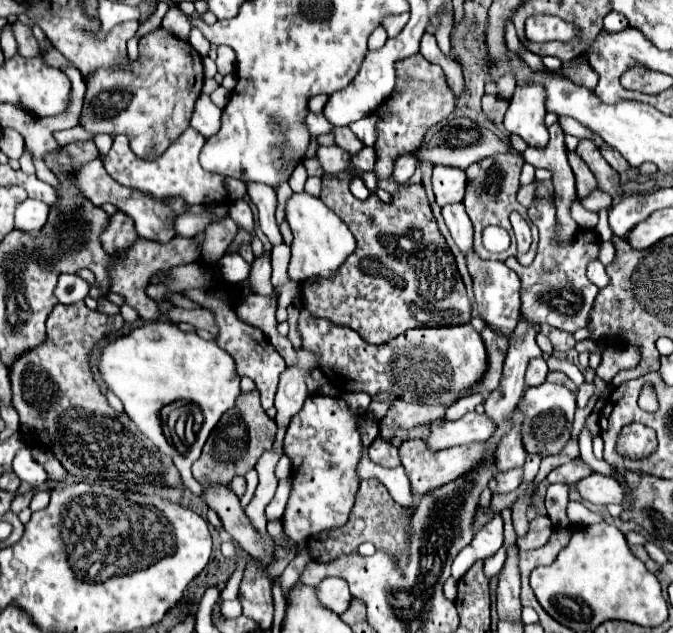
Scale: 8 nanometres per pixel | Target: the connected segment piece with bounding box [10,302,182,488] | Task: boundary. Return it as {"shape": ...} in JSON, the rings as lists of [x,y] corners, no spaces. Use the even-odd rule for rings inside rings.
{"shape":[[[84,302],[68,306],[58,304],[50,312],[44,346],[24,354],[10,370],[14,408],[20,414],[20,424],[24,428],[30,432],[48,432],[52,454],[82,482],[154,482],[168,488],[182,488],[182,478],[172,458],[162,454],[142,432],[138,432],[124,412],[116,412],[94,380],[90,368],[92,348],[122,326],[124,320],[120,314],[110,318],[98,310],[90,310]]]}

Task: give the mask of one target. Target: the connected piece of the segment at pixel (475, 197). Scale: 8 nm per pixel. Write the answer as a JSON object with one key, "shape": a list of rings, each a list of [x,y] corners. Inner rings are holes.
{"shape":[[[500,154],[496,158],[484,158],[480,162],[474,162],[472,166],[466,168],[468,188],[466,188],[466,196],[464,196],[462,204],[466,206],[466,214],[470,216],[472,226],[474,226],[474,250],[484,260],[502,260],[504,262],[508,256],[516,256],[518,254],[516,252],[516,242],[512,242],[506,252],[500,252],[500,254],[488,252],[482,246],[482,230],[486,226],[502,226],[508,232],[512,232],[508,214],[514,212],[514,210],[520,212],[520,214],[526,214],[526,208],[516,202],[516,192],[518,192],[518,186],[520,186],[518,176],[520,176],[522,164],[524,164],[524,160],[520,156],[516,156],[516,154]]]}

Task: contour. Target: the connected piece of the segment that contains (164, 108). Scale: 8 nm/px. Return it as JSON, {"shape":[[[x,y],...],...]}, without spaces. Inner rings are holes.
{"shape":[[[158,28],[140,38],[140,58],[132,62],[132,74],[120,74],[120,70],[108,74],[108,70],[100,70],[100,74],[92,74],[86,80],[88,90],[80,126],[92,134],[124,134],[130,138],[130,148],[136,156],[154,160],[190,126],[202,82],[200,54],[184,40]]]}

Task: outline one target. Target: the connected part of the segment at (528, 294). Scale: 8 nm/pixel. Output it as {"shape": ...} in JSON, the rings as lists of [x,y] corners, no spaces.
{"shape":[[[536,196],[532,206],[528,208],[530,220],[540,230],[538,254],[530,266],[520,266],[515,257],[509,257],[504,264],[514,270],[521,281],[520,319],[536,324],[550,324],[564,332],[576,332],[586,328],[590,322],[590,310],[594,298],[598,294],[598,286],[592,284],[586,276],[586,268],[590,260],[598,258],[600,240],[594,230],[578,230],[576,238],[570,244],[554,242],[554,228],[556,228],[556,206],[554,200]]]}

